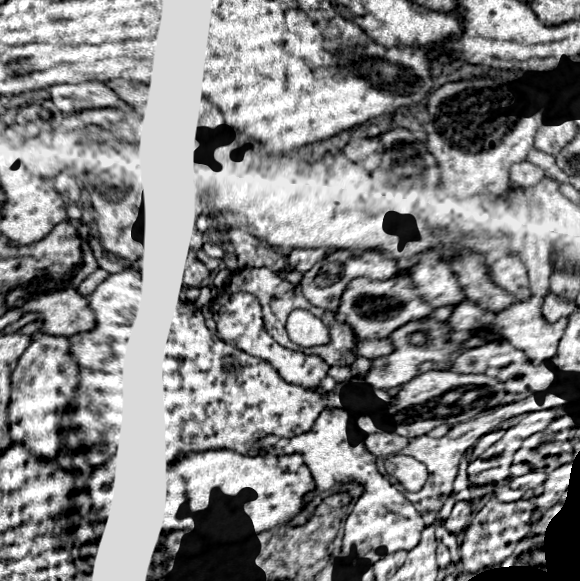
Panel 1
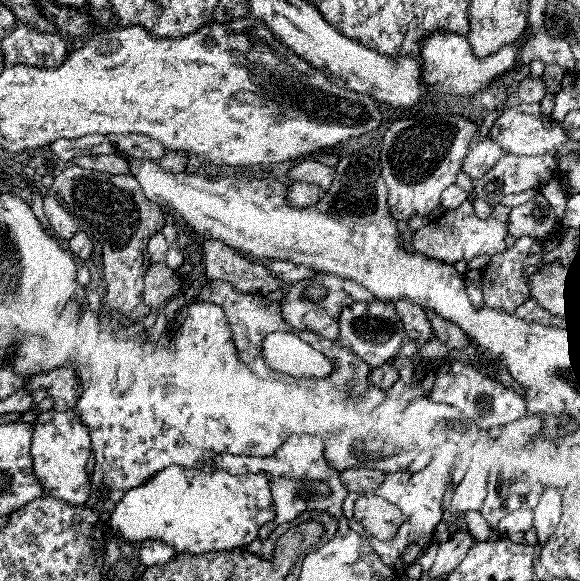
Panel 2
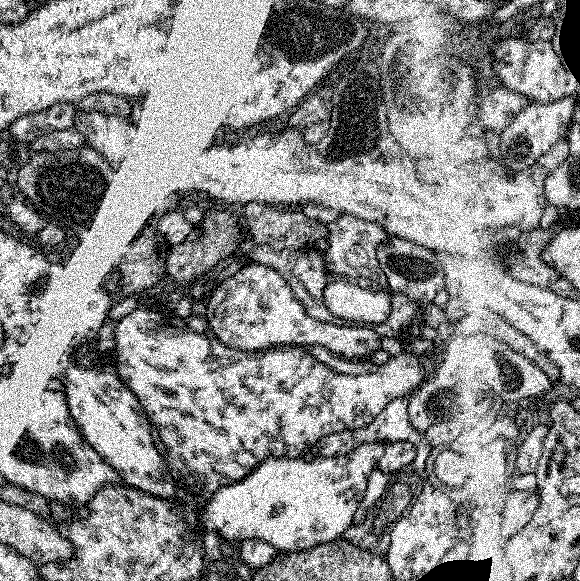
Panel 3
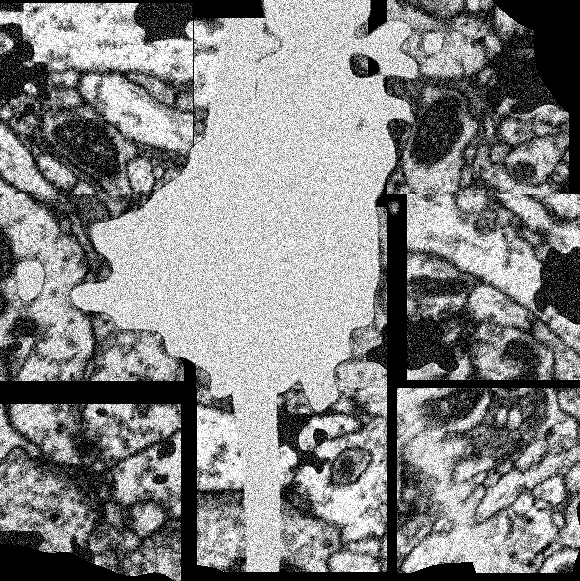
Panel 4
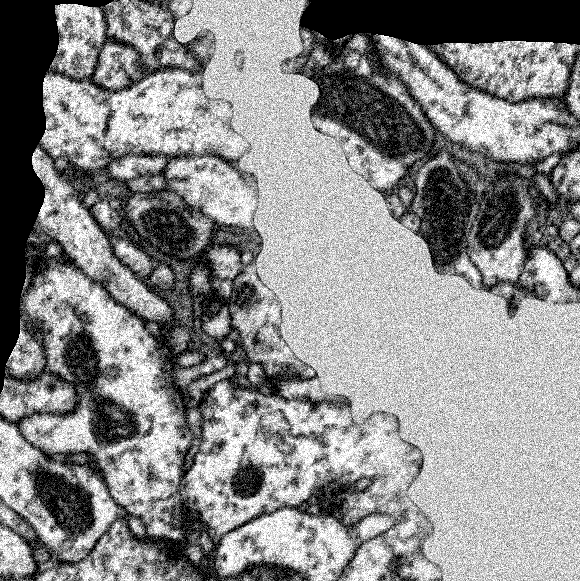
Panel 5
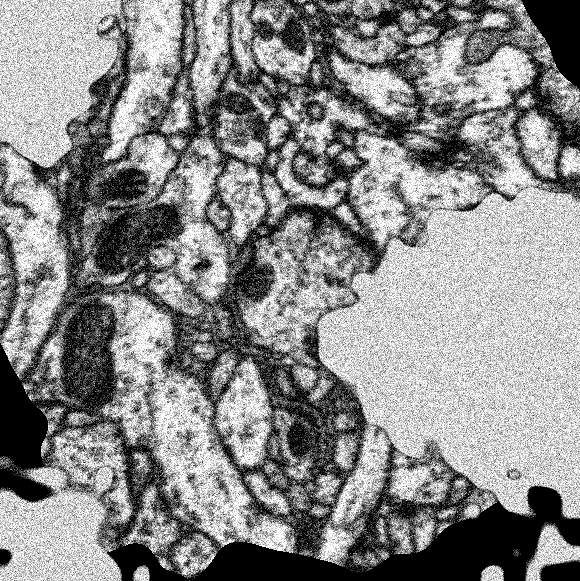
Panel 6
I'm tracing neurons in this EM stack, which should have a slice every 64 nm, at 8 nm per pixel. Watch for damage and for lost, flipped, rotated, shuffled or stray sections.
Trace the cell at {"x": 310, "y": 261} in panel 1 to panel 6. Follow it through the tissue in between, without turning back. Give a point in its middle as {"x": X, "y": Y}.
{"x": 218, "y": 215}

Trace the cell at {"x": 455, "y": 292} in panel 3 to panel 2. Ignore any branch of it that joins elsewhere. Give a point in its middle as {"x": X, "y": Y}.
{"x": 417, "y": 327}

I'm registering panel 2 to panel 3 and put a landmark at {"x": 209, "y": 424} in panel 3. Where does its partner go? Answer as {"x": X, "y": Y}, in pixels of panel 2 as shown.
{"x": 134, "y": 436}

